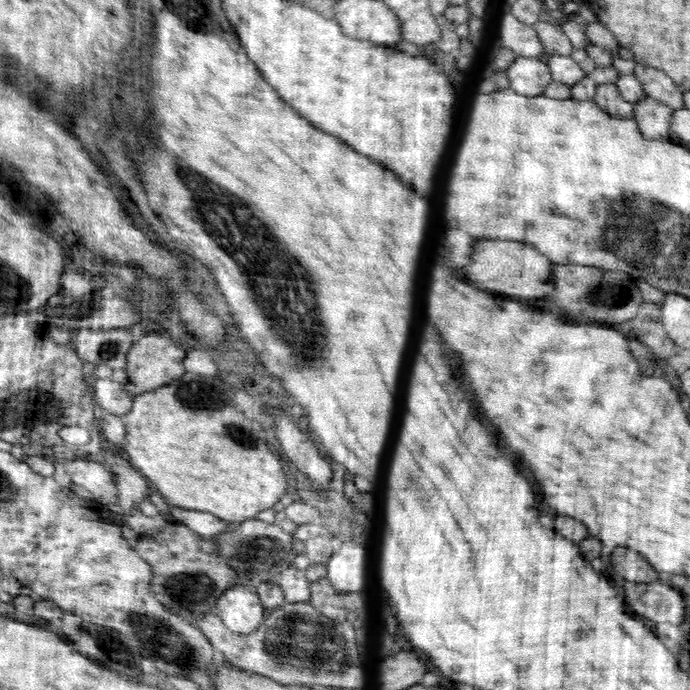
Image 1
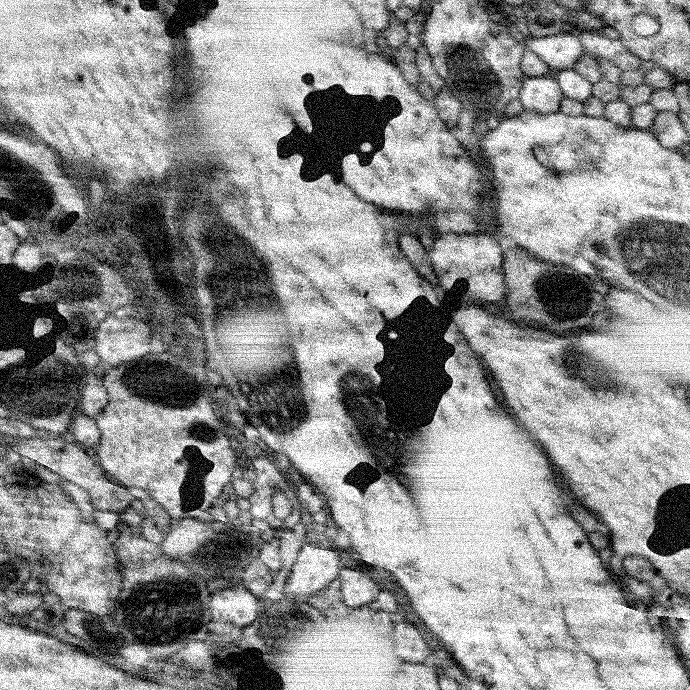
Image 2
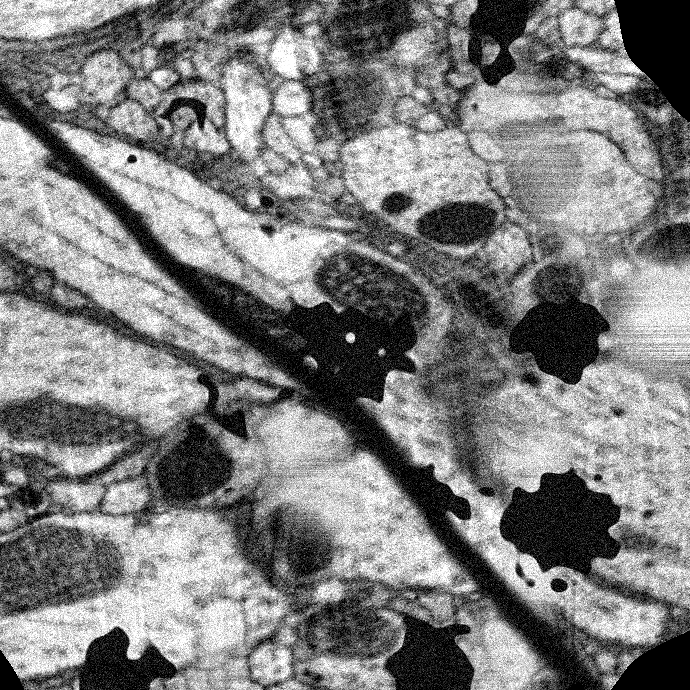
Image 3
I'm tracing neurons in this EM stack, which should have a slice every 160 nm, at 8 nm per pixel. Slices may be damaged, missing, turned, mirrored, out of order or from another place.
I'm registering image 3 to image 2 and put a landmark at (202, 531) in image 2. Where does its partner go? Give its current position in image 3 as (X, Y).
(375, 120)

